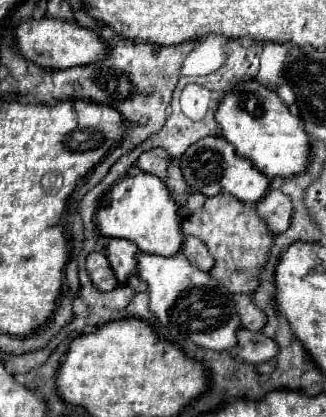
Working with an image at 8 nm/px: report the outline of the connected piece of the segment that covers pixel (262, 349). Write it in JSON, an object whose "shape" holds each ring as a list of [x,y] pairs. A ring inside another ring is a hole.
{"shape":[[[240,328],[236,332],[236,336],[238,336],[236,354],[234,354],[236,360],[250,362],[250,364],[260,364],[260,362],[266,362],[266,360],[274,358],[276,352],[278,352],[278,346],[274,344],[274,340],[266,338],[260,332],[248,332],[248,330]]]}

